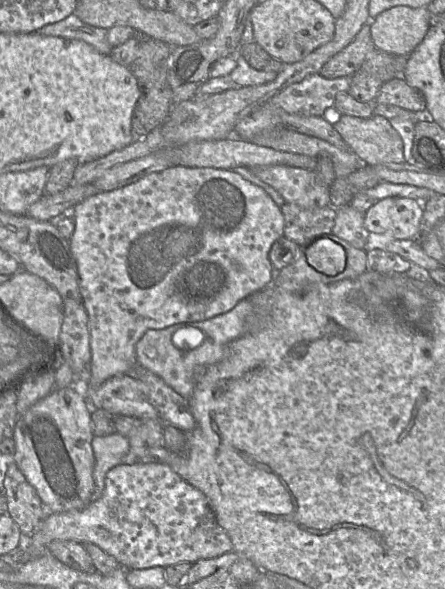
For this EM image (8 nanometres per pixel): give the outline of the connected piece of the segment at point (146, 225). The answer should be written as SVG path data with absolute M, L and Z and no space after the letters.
M173 166L146 175L124 187L93 195L76 204L70 214L75 220L74 233L69 239L70 249L77 262L81 299L88 316L91 362L87 385L92 388L100 386L116 375L127 375L127 372L138 363L136 344L148 330L204 321L227 313L242 300L272 284L278 272L273 268L268 255L274 242L284 236L284 216L281 208L262 188L232 170Z

